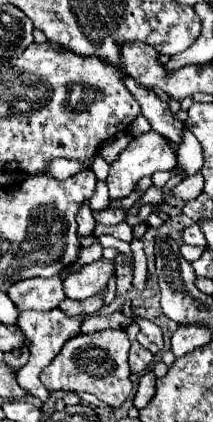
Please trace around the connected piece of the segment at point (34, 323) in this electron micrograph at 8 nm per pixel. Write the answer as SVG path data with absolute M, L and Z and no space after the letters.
M52 308L52 310L48 310L48 312L20 312L18 314L18 328L22 330L22 334L26 336L26 340L28 340L28 346L30 346L30 360L26 362L26 366L18 372L18 384L26 390L26 392L30 392L32 396L36 396L36 398L40 398L42 402L46 402L46 398L48 398L48 390L44 390L44 386L40 384L40 380L38 380L38 374L40 374L40 370L44 368L44 366L48 366L48 362L58 354L58 350L60 350L60 346L68 340L68 338L72 338L72 336L76 336L76 334L80 334L80 324L82 324L82 320L84 320L86 316L68 316L66 312L62 312L60 308Z

